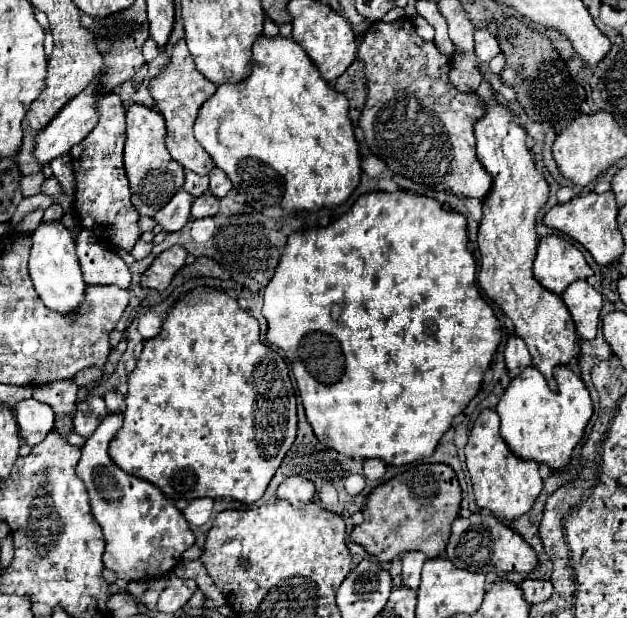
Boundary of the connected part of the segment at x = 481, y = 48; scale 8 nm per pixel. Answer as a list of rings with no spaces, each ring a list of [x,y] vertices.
[[[475,31],[475,55],[479,63],[489,63],[499,53],[499,43],[491,31]]]

